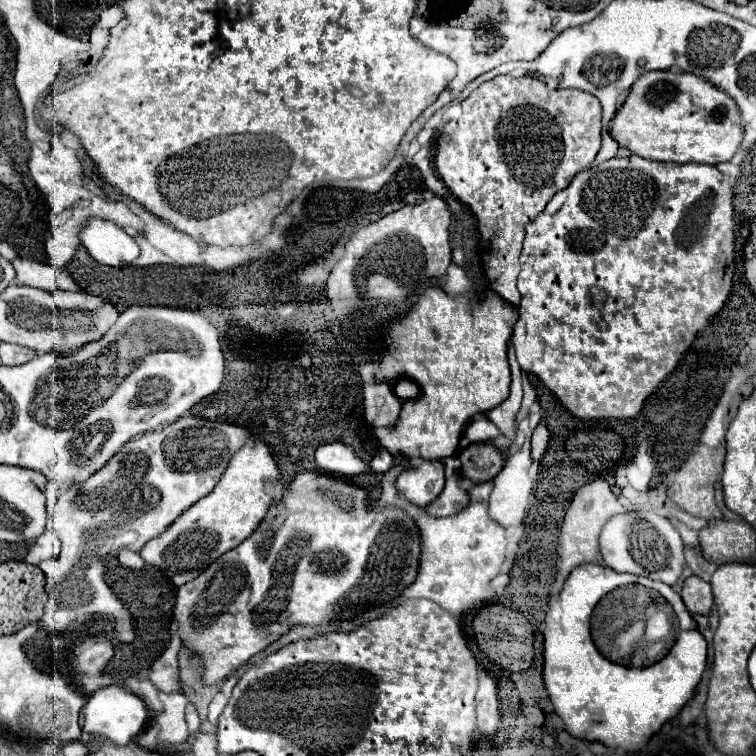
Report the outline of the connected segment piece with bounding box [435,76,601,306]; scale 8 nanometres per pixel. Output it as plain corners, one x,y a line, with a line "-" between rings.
495,76
483,82
461,102
461,116
449,120
437,140
435,168
449,190
465,202
479,222
481,262
489,278
489,288
509,304
519,306
517,276
525,226
545,208
555,192
569,186
573,176
585,170
601,146
601,106
595,96
583,90
549,90
537,78

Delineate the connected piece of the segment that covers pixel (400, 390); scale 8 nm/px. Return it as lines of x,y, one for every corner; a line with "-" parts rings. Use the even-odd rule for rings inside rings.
399,380
395,384
395,388
397,388
397,394
401,400
415,399
421,394
418,384
413,384
411,380

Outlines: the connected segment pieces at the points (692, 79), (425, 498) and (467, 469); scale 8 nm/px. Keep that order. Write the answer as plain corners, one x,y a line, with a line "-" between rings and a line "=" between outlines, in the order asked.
649,72
641,76
611,120
611,138
633,154
657,162
719,164
733,158
743,130
733,98
695,74
=
419,462
403,470
395,480
397,492
421,508
431,504
433,498
441,494
443,484
445,478
441,462
=
469,444
457,454
457,458
461,462
457,472
475,484
493,480
503,468
503,456
491,444

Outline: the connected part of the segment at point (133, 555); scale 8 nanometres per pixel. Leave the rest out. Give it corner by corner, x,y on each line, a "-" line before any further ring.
123,548
123,550
117,554
117,558
119,558
121,564
125,564
125,566
129,566
129,568
133,568
133,570
141,570
141,568
143,568
141,556
139,556
137,552
133,552
133,550

